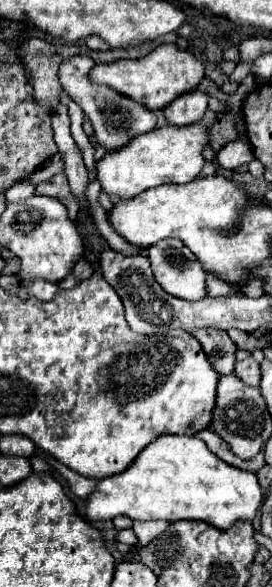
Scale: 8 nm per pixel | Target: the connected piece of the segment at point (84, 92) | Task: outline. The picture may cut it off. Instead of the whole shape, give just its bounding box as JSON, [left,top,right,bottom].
[58,57,156,151]

